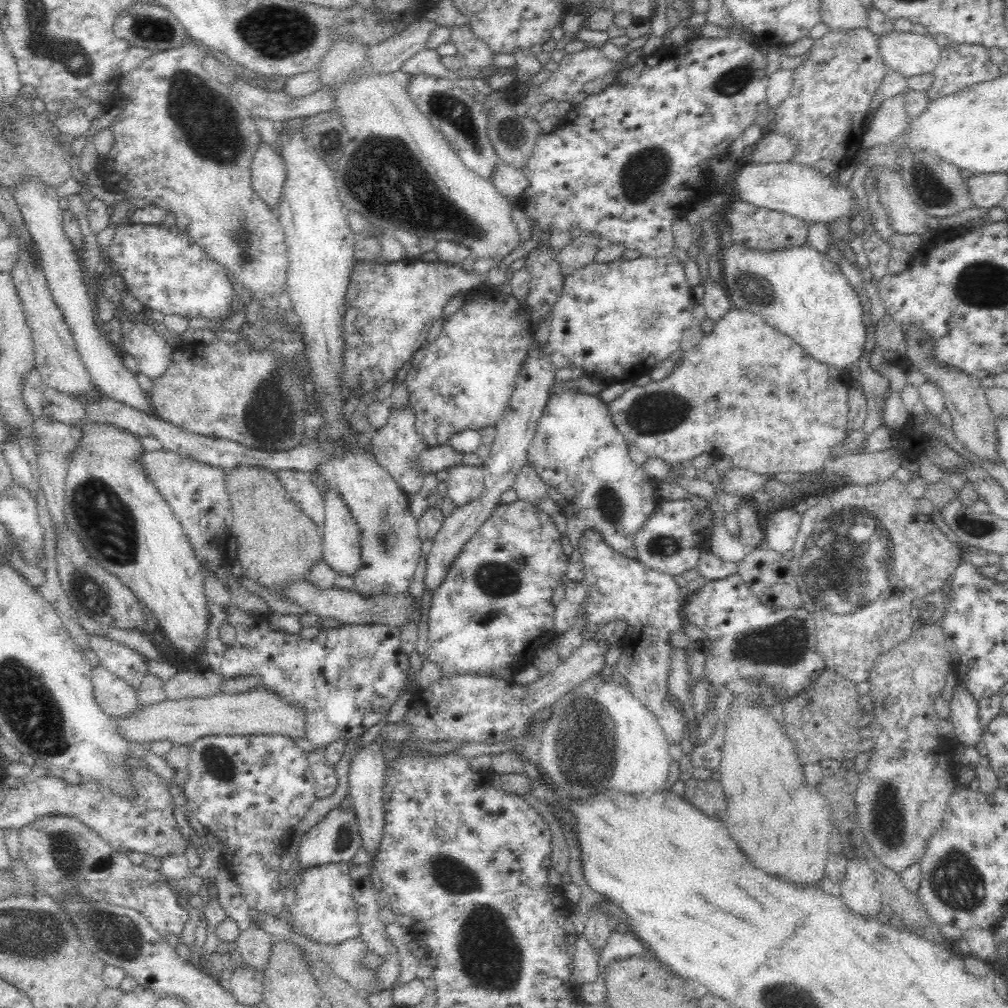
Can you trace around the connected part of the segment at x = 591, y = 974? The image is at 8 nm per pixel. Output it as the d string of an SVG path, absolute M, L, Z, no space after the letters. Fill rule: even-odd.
M586 935L573 936L572 941L575 944L573 963L576 972L579 972L577 981L579 983L591 983L602 977L602 967L600 958L602 952L596 951L594 945Z

